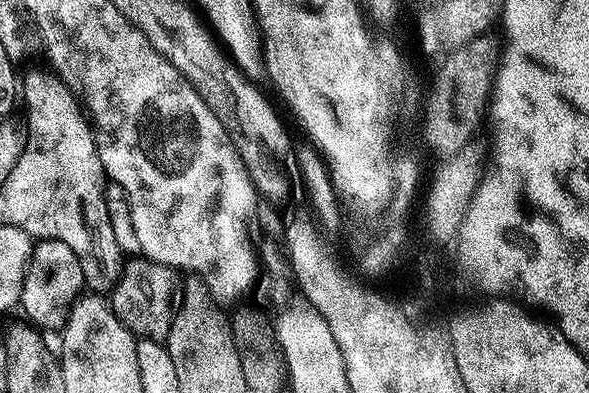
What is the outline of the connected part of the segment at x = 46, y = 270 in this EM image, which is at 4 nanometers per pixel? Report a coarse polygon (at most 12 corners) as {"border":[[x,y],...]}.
{"border":[[37,240],[20,311],[60,333],[85,288],[71,246]]}

